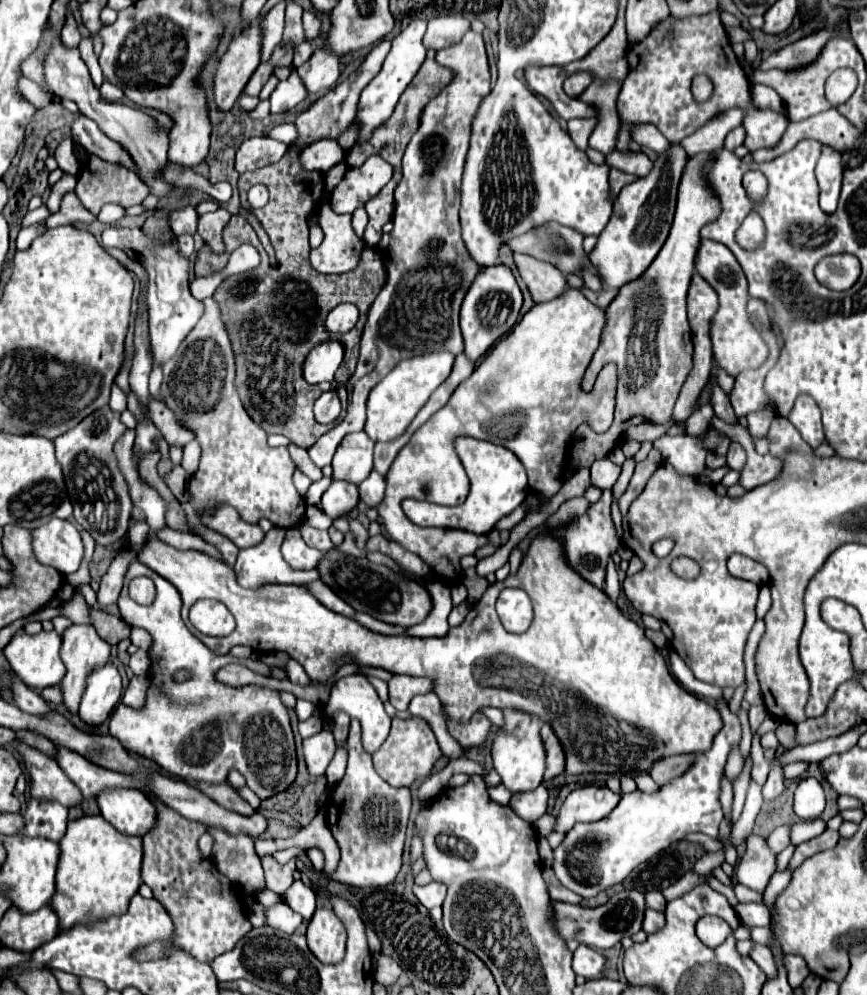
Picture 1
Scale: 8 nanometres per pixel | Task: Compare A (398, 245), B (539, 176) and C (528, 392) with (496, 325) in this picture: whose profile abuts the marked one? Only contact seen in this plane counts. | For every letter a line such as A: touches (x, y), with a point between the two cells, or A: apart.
A: touches (460, 308)
B: touches (491, 265)
C: touches (498, 340)

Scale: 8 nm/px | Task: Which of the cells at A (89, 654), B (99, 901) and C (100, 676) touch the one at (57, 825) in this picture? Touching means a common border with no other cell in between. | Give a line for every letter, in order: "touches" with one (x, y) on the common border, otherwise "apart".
A: apart
B: touches (65, 832)
C: apart

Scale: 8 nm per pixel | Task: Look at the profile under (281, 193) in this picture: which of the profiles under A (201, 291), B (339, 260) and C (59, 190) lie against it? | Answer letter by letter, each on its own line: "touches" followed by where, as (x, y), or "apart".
A: touches (217, 287)
B: touches (333, 273)
C: apart

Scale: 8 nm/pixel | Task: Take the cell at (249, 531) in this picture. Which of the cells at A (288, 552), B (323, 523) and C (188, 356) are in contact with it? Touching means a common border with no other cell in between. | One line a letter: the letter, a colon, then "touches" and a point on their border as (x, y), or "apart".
A: apart
B: apart
C: touches (237, 513)

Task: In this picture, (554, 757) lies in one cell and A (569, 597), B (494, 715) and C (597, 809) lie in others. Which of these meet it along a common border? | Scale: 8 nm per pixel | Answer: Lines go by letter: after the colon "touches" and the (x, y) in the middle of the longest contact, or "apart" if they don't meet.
A: touches (560, 744)
B: apart
C: apart

